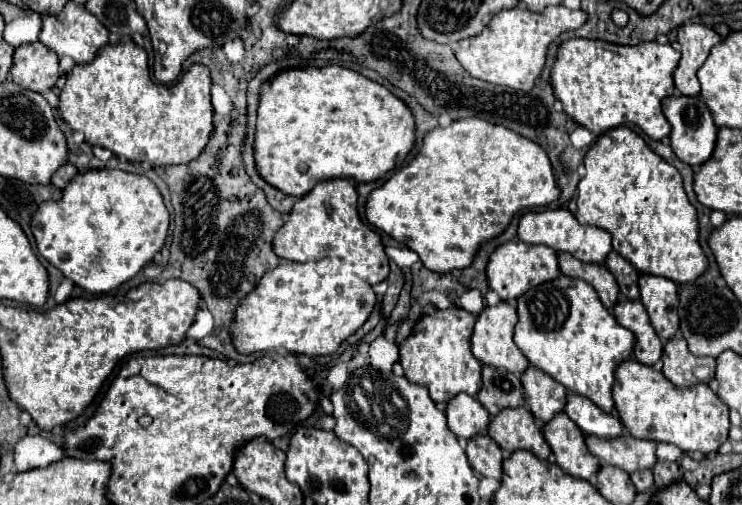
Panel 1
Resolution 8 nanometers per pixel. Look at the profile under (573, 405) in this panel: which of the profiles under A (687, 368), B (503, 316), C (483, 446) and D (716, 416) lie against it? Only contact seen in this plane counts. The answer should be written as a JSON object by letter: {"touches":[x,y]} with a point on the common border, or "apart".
{"A":"apart","B":"apart","C":"apart","D":{"touches":[619,419]}}

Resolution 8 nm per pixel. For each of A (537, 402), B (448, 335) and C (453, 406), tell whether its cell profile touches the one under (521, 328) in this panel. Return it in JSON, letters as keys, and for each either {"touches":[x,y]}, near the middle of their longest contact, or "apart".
{"A":{"touches":[550,376]},"B":"apart","C":"apart"}

